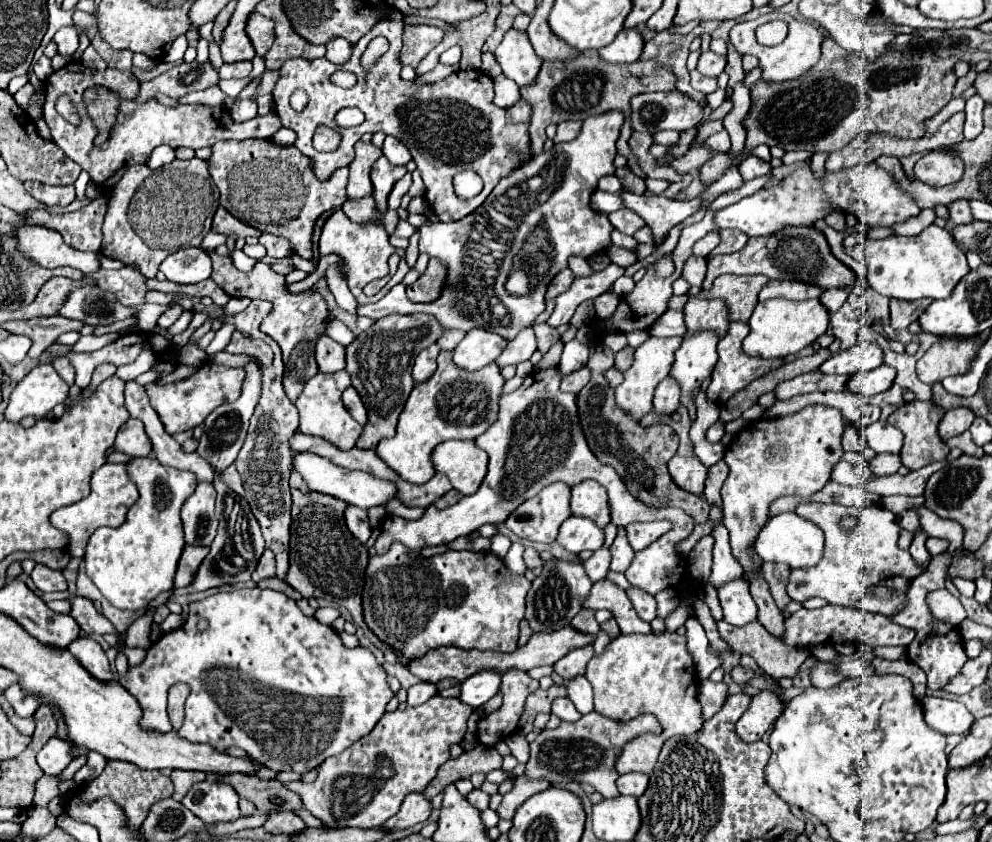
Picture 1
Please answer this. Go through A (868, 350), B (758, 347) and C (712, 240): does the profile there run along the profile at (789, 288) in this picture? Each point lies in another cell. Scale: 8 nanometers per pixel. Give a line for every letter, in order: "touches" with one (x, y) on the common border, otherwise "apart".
A: apart
B: touches (788, 299)
C: apart

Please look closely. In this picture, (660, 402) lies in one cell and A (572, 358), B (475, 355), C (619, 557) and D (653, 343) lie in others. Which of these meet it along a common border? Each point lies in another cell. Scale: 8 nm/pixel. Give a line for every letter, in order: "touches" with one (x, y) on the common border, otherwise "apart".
A: apart
B: apart
C: apart
D: touches (655, 389)

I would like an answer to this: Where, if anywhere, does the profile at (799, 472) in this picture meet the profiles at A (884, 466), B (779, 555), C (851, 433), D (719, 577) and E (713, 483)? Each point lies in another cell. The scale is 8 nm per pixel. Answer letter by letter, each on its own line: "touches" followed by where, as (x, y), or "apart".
A: apart
B: touches (758, 532)
C: touches (842, 433)
D: touches (729, 540)
E: touches (725, 480)

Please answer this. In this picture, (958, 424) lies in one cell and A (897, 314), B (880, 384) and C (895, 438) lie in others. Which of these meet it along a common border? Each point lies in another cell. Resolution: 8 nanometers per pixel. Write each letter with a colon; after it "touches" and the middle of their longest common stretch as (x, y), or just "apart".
A: apart
B: apart
C: apart

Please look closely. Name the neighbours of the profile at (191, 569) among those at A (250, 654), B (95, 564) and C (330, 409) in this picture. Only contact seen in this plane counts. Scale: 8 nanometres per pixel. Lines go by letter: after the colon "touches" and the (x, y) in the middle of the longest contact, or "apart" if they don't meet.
A: apart
B: touches (177, 566)
C: apart

